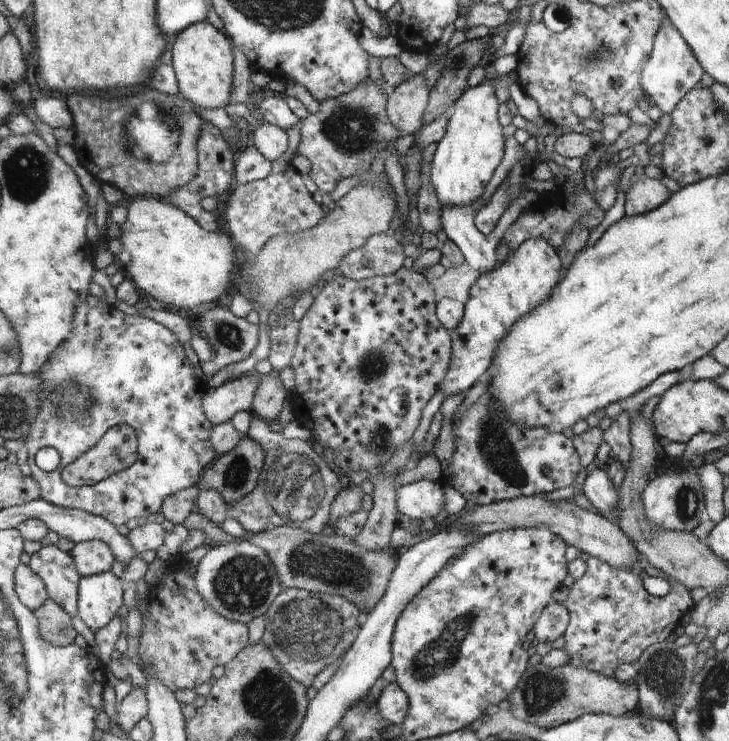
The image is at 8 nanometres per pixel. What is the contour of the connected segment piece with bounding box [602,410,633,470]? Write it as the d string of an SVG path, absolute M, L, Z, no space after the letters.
M624 410L611 423L610 427L603 431L602 440L610 445L610 457L616 459L622 466L628 468L631 459L631 418Z

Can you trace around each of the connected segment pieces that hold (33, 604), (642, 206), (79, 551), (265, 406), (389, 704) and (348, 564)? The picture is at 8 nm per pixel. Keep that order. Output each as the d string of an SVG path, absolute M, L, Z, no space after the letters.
M21 564L17 570L17 591L28 608L38 610L51 598L48 585L30 564Z
M647 176L640 177L625 192L625 214L628 217L646 214L661 206L668 200L668 188L658 179Z
M102 539L82 541L76 544L71 553L83 577L111 571L117 559L113 548Z
M278 374L260 375L252 412L266 422L277 422L288 390Z
M396 681L386 685L376 704L389 724L401 725L409 713L409 696Z
M192 512L184 525L188 530L202 528L206 532L208 542L213 544L248 539L248 542L259 546L270 557L271 563L278 571L283 589L296 587L313 593L340 595L354 603L360 612L364 611L367 614L379 604L385 595L392 571L397 565L396 560L388 551L384 549L381 551L366 550L357 542L340 534L336 529L311 533L302 530L298 525L282 524L279 527L270 527L268 524L262 531L251 534L250 537L242 534L236 538L213 525L202 512Z

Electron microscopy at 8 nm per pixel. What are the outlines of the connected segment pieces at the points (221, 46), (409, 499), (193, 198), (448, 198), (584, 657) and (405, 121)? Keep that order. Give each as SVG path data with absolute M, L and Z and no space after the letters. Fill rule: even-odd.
M207 20L179 32L171 43L173 63L177 70L181 92L185 98L202 108L222 108L232 102L233 46Z
M423 479L396 488L397 510L408 518L417 518L428 523L444 510L446 496L444 483Z
M207 122L203 130L203 137L200 139L199 144L200 155L200 172L197 179L194 179L188 186L176 189L170 196L171 202L174 202L176 206L182 208L190 216L193 216L200 224L207 230L216 230L218 226L218 218L210 212L206 212L206 208L202 206L202 200L206 196L216 198L220 196L222 192L226 192L232 184L232 170L235 167L234 154L232 150L226 146L226 142L222 140L222 134L220 130L212 123Z
M488 78L480 85L467 88L456 100L453 113L448 117L444 136L437 142L432 157L431 181L434 185L440 204L447 207L465 207L472 204L485 192L486 182L492 178L494 170L498 168L504 156L504 134L498 124L498 100L494 96L494 88L490 86Z
M641 554L640 562L634 563L633 567L615 567L592 556L585 563L586 572L574 581L568 599L563 602L572 617L563 649L568 655L568 663L579 669L613 677L620 664L636 664L645 648L672 638L684 614L690 613L695 604L692 590L655 569ZM644 574L664 578L672 589L661 597L650 595L642 583Z
M419 74L390 90L387 97L389 119L398 128L400 136L416 135L426 124L424 116L430 94L425 78Z

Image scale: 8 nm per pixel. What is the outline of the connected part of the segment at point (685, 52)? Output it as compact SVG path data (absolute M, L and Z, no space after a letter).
M666 17L665 23L662 23L661 31L657 32L653 52L644 63L641 72L641 87L648 99L652 99L663 114L672 114L676 110L677 104L694 87L698 86L704 71L705 69L702 68L700 61L694 56L693 49L689 47L685 37L676 30Z

